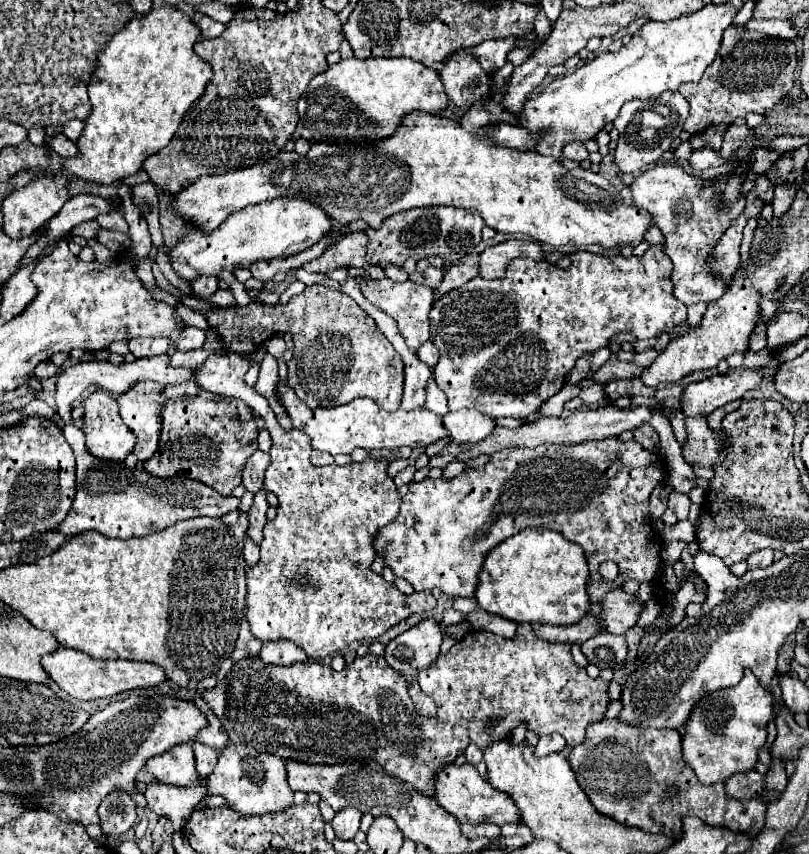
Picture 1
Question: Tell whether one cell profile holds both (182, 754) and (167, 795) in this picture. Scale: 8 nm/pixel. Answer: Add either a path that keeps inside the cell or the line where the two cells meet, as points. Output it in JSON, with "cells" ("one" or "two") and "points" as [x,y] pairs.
{"cells":"two","points":[[155,781],[161,782],[162,784],[169,784],[170,786],[179,786],[184,788],[197,786],[198,784],[201,784],[203,781]]}

